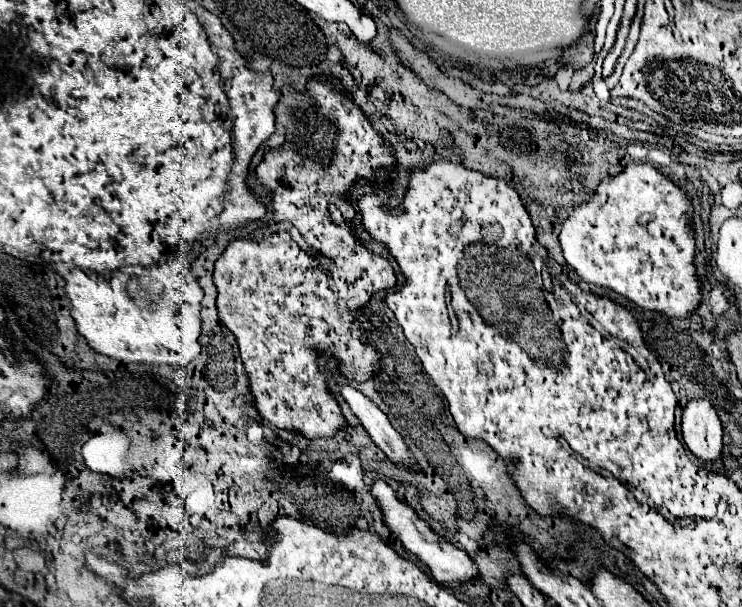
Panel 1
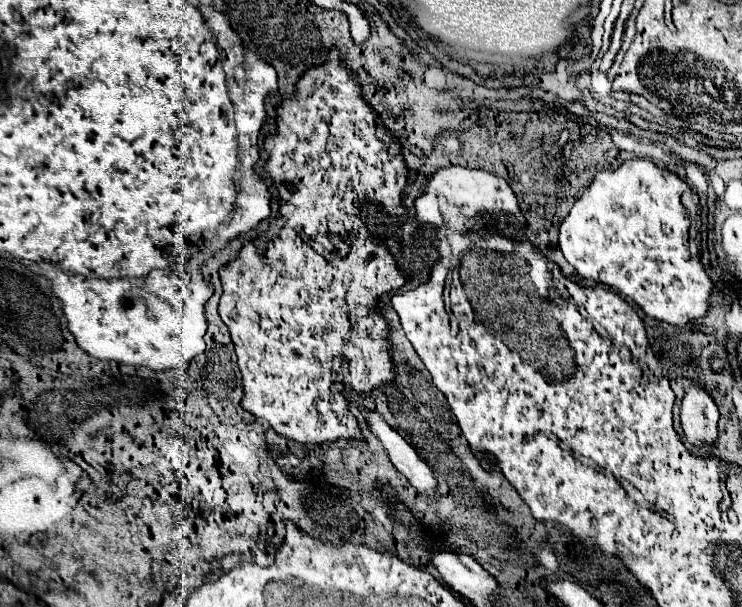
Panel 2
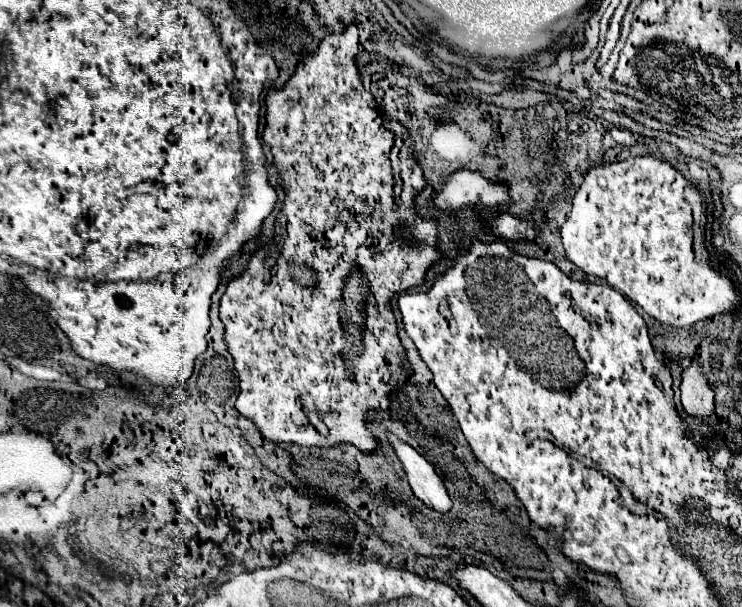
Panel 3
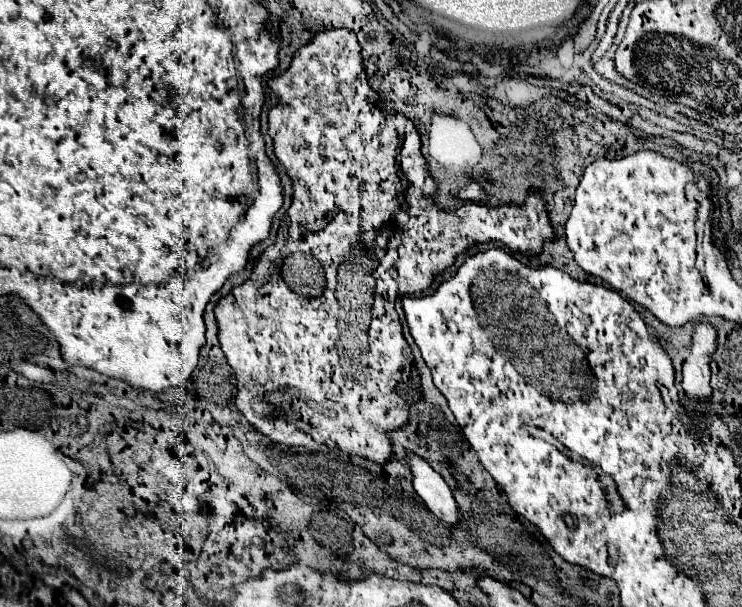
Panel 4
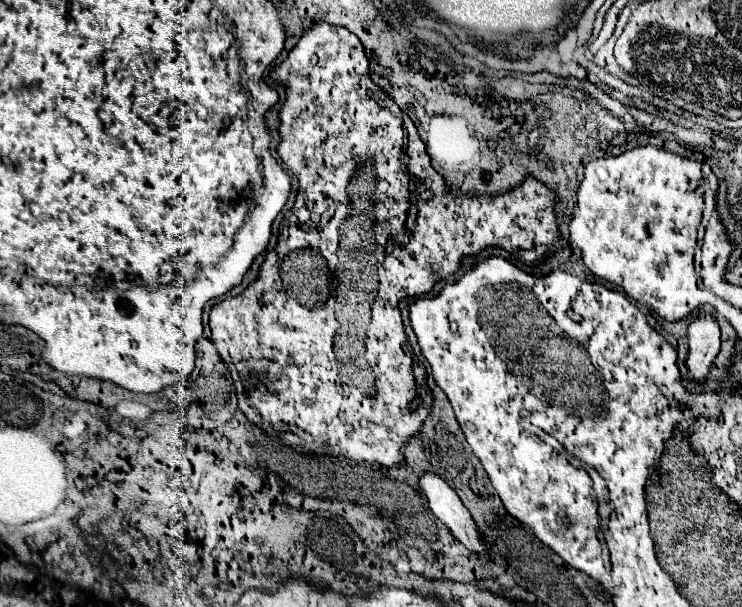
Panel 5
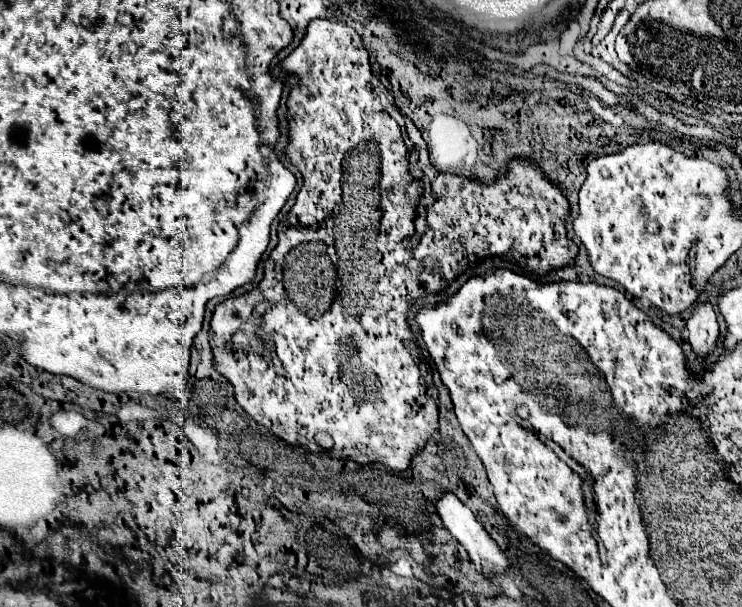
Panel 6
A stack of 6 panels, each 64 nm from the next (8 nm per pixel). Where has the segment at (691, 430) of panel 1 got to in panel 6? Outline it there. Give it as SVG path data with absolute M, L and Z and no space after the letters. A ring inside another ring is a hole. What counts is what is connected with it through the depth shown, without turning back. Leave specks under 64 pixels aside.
M698 302L692 316L688 318L686 328L688 328L688 340L696 356L706 358L716 348L716 340L718 340L718 324L712 304Z

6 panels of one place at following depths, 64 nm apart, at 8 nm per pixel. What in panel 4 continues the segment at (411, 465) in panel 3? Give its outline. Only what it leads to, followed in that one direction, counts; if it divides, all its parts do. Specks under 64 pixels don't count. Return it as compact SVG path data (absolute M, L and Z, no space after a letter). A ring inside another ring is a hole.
M410 454L410 466L412 466L412 474L414 474L414 480L412 480L414 490L424 500L428 510L452 526L460 524L462 512L452 496L450 486L442 480L442 476L436 474L432 470L432 466L428 466L428 462L424 462L412 454Z

